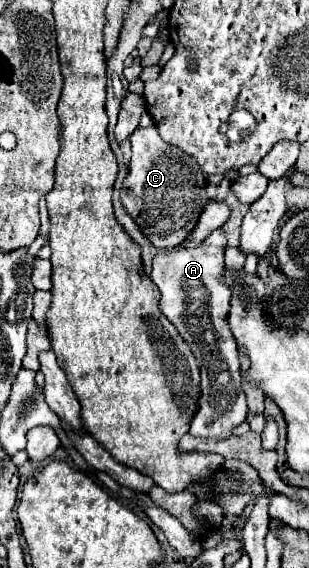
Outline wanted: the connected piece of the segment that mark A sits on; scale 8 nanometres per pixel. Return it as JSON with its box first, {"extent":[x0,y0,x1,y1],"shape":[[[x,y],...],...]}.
{"extent":[151,230,247,440],"shape":[[[215,230],[197,248],[171,248],[161,250],[153,258],[151,280],[161,290],[161,312],[175,324],[183,340],[189,344],[201,368],[201,398],[199,410],[191,422],[191,434],[197,438],[225,440],[231,430],[245,422],[247,402],[241,388],[239,352],[233,334],[227,326],[227,310],[231,290],[219,278],[223,276],[225,234]]]}

